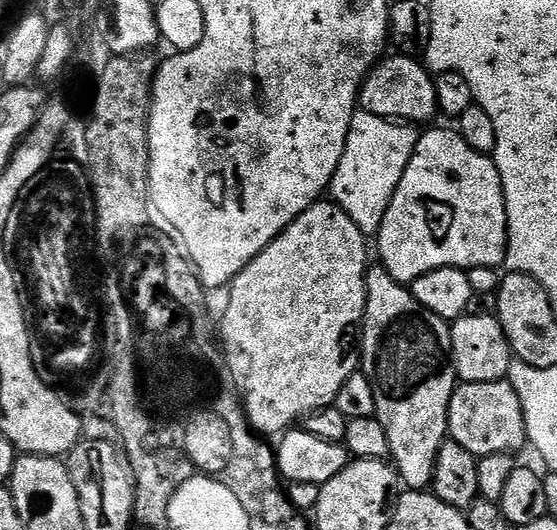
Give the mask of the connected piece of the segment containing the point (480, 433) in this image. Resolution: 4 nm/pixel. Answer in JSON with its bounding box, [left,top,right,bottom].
[447,379,528,458]

